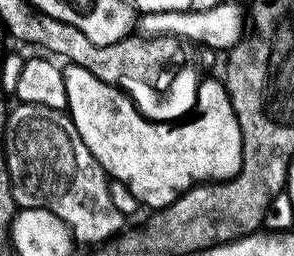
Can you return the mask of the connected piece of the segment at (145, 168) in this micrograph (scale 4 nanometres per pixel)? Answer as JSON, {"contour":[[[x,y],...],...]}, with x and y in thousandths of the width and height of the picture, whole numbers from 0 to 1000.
{"contour":[[[228,250],[214,266],[221,305],[221,367],[228,371],[224,441],[241,457],[262,523],[276,523],[276,555],[303,570],[303,602],[330,617],[378,703],[439,727],[439,758],[486,809],[510,820],[568,813],[622,750],[639,750],[667,719],[786,703],[827,645],[827,543],[816,492],[755,309],[680,309],[677,348],[663,371],[660,445],[639,449],[619,477],[544,477],[503,469],[483,438],[408,352],[344,320],[330,289],[303,289],[259,250]]]}

